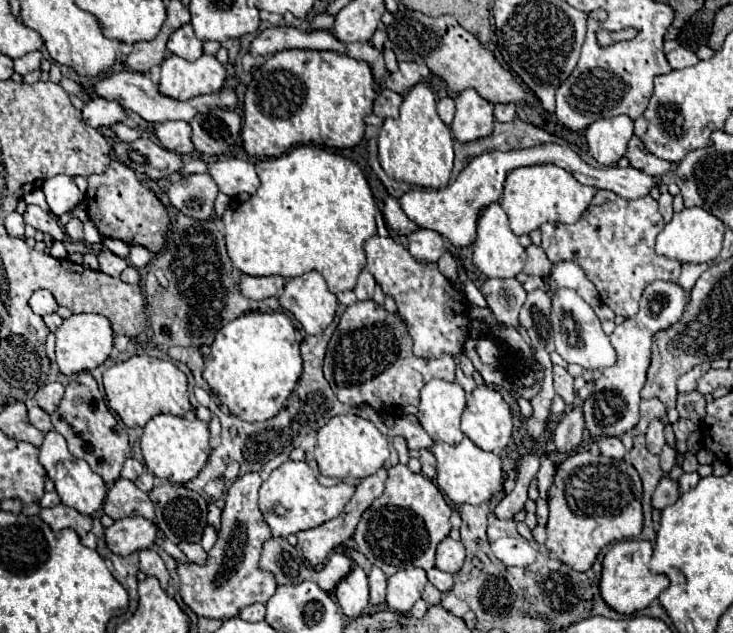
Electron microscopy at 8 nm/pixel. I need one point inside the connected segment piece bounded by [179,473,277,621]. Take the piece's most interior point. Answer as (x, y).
(230, 581)

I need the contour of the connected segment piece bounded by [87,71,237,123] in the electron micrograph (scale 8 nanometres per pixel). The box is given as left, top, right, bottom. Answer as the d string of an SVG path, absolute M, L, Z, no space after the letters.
M121 71L121 73L113 73L109 77L103 77L93 87L87 87L87 91L97 93L99 97L117 99L127 109L135 111L137 115L141 115L145 121L151 121L151 123L165 123L165 121L177 121L177 119L191 121L197 113L205 113L211 107L235 107L237 105L237 95L233 91L227 91L227 89L221 93L215 93L215 95L201 95L201 97L193 97L187 101L179 101L173 97L161 95L159 87L147 75L133 73L133 71Z

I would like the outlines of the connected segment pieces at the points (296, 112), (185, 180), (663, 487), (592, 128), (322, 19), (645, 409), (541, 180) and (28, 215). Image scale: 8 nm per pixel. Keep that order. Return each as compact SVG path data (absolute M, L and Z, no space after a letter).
M287 49L271 55L267 63L253 75L247 87L243 105L243 129L241 139L249 155L279 157L297 145L323 145L331 149L349 149L363 139L365 115L371 113L375 101L375 83L369 63L357 61L337 51L305 51Z
M209 173L201 175L185 175L169 187L169 201L181 213L193 219L209 219L213 215L215 199L219 195L219 187L215 185Z
M667 475L659 481L655 493L653 493L653 499L651 499L651 505L653 509L665 509L669 505L673 505L677 501L677 481L671 481Z
M627 115L599 119L591 123L585 133L589 151L601 165L617 163L625 155L631 137L633 137L633 119L629 119Z
M321 13L321 15L317 15L315 19L313 19L313 23L311 23L311 29L333 29L333 23L335 23L335 17L333 15L329 15L329 13Z
M643 399L641 401L641 419L639 419L639 423L635 425L635 429L639 431L639 433L645 433L647 431L647 425L653 421L653 419L663 419L663 421L667 421L667 409L665 409L665 405L659 401L659 399Z
M531 165L513 169L505 179L505 191L499 201L503 211L509 217L511 231L515 235L527 235L533 229L539 229L547 221L575 223L581 213L589 207L595 195L593 187L585 187L573 179L571 173L557 165Z
M27 205L27 211L23 213L23 217L25 217L25 223L31 225L33 229L37 229L45 235L49 233L55 241L65 241L65 231L57 223L57 217L45 213L39 205Z

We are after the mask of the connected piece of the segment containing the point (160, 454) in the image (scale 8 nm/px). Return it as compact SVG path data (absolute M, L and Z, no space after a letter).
M157 415L143 427L141 451L145 459L145 467L159 479L169 479L173 483L187 483L195 479L209 461L209 429L207 423L193 417L173 417L173 415Z

